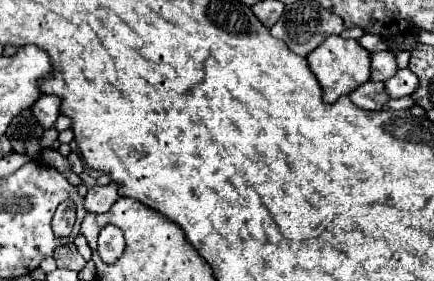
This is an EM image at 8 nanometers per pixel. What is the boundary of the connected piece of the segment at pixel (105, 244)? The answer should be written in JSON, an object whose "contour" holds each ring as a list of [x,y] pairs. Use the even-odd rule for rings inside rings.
{"contour":[[[105,225],[99,233],[97,243],[97,250],[101,259],[109,265],[116,263],[117,257],[121,257],[123,249],[125,249],[123,233],[115,225]]]}

